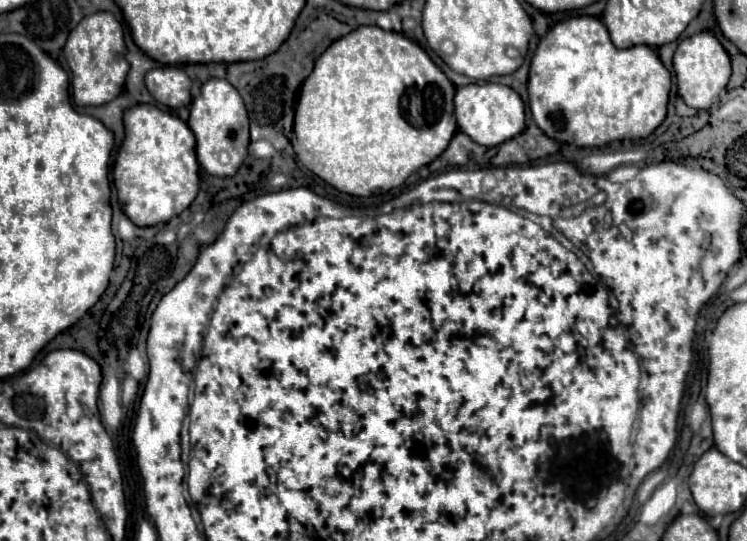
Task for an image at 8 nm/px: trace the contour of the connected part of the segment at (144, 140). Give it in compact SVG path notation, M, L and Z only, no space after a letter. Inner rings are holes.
M135 105L125 111L125 141L117 153L113 167L113 183L117 187L119 203L125 215L141 227L167 223L171 217L185 211L199 191L199 165L195 155L195 139L193 131L189 131L187 123L183 123L177 115L161 111L155 105Z

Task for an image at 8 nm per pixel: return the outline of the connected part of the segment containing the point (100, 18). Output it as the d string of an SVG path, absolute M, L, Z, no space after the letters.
M97 11L87 15L71 33L63 47L63 55L73 73L73 101L75 105L103 105L113 101L125 85L129 63L125 59L127 47L123 41L121 23L109 11Z

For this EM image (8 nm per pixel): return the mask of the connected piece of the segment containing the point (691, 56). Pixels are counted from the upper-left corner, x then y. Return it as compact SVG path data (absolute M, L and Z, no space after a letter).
M701 31L689 39L683 39L673 57L673 69L679 83L679 95L693 109L709 109L713 99L725 89L731 77L731 61L723 45L709 31Z

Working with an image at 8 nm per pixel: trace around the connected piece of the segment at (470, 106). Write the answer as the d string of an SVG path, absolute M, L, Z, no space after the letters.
M485 83L485 85L465 85L457 89L455 95L455 117L459 131L467 133L475 143L481 145L501 145L513 139L525 129L525 105L521 97L507 85Z

